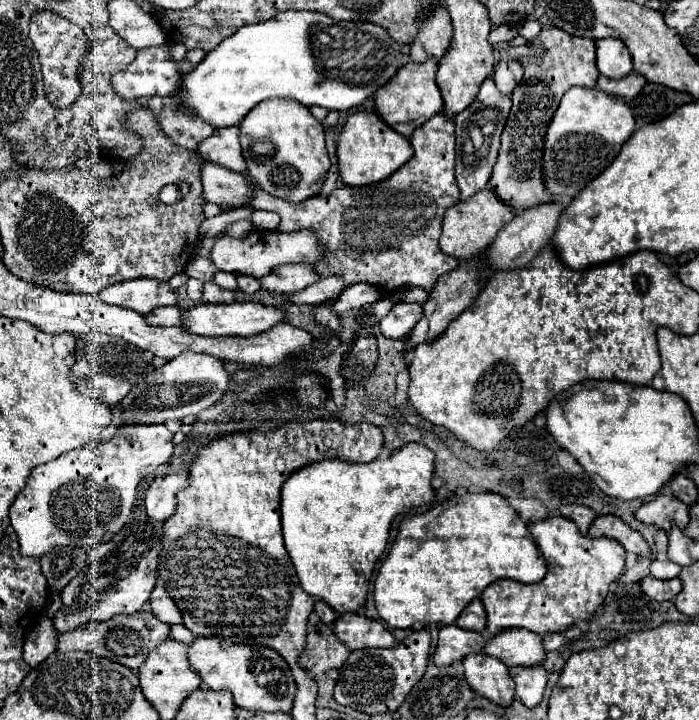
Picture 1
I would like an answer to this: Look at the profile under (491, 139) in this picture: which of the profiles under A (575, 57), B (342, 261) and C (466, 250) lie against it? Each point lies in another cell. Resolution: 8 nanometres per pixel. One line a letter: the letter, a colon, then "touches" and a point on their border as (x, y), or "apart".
A: touches (499, 140)
B: touches (454, 160)
C: touches (474, 194)

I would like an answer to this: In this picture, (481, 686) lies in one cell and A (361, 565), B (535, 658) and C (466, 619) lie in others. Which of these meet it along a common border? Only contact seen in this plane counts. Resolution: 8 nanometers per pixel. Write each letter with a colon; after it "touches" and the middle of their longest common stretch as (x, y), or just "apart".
A: apart
B: touches (495, 657)
C: apart

